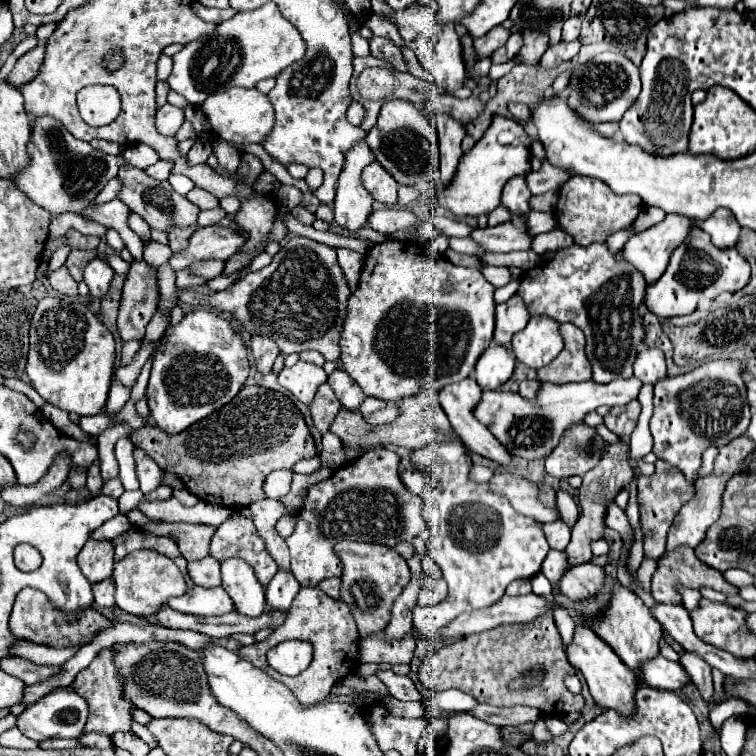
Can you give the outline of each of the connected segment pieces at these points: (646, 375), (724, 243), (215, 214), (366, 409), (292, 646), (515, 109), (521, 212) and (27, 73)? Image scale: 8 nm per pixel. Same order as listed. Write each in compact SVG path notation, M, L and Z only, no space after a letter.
M646 348L638 354L634 362L634 376L642 384L656 384L666 378L664 354L658 348Z
M718 208L708 220L698 222L698 226L710 234L712 242L718 248L728 248L728 246L736 246L738 242L738 234L740 234L740 226L736 224L736 218L732 216L732 212L728 212L726 208Z
M220 206L214 208L214 210L202 210L202 212L198 214L198 226L214 226L214 224L218 224L224 216L226 216L226 212L224 212Z
M366 398L366 400L362 402L362 406L360 406L360 414L366 418L366 416L370 416L372 412L380 410L380 408L382 408L382 400L378 400L378 398Z
M299 640L282 642L268 652L268 664L287 676L296 676L308 668L308 644Z
M510 104L508 108L510 108L510 112L512 112L512 116L514 116L516 120L522 120L522 122L528 122L528 120L530 120L532 110L530 110L528 106L524 106L524 104Z
M516 176L504 186L502 206L506 206L510 210L510 214L514 214L514 216L528 216L532 212L530 198L532 198L532 194L528 192L524 176Z
M40 42L36 48L32 48L30 52L26 52L22 58L18 58L16 66L12 68L12 72L6 76L6 80L20 88L22 84L30 82L36 74L38 74L38 68L42 64L42 58L44 58L44 44Z

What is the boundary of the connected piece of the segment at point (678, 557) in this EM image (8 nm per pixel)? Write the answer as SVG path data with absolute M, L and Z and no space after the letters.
M678 548L658 560L658 570L652 576L652 596L656 602L680 604L682 596L678 584L686 588L714 588L726 596L738 596L738 590L728 584L722 572L702 564L692 548Z

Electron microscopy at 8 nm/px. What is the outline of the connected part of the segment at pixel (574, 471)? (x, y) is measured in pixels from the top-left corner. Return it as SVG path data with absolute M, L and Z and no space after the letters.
M586 424L574 426L564 432L560 444L546 458L546 472L554 478L584 476L602 460L606 446L596 428Z

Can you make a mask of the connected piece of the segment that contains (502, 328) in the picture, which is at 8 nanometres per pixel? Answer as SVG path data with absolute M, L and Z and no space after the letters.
M512 296L508 302L496 306L496 330L494 342L500 346L510 348L512 336L520 332L528 324L530 316L524 302L518 296Z

